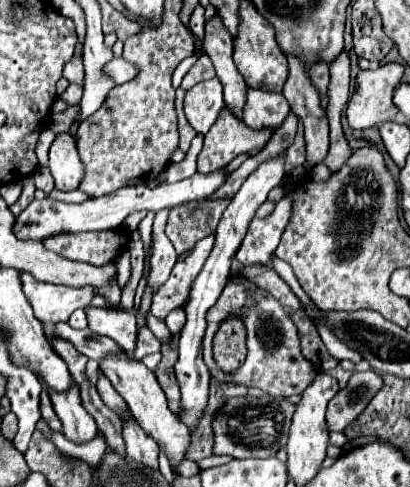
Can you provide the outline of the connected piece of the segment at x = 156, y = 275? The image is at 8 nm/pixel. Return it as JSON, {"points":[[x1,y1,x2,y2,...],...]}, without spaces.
{"points":[[162,210,156,214,154,218,154,232,152,232,152,270,148,276,148,288,152,290,152,294,158,292,158,288,168,280,174,264,176,264,176,252,174,246,170,244,170,240,164,234,164,226,168,220,169,210]]}

